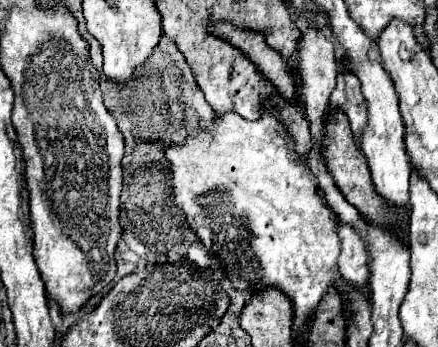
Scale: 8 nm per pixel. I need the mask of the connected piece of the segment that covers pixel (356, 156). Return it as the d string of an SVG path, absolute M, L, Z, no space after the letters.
M334 112L334 116L330 116L330 120L326 122L326 130L324 130L324 140L322 140L322 156L326 160L326 166L330 170L330 174L334 176L334 182L336 186L342 190L344 198L356 206L364 218L370 218L372 222L378 222L382 220L382 224L392 224L392 226L408 226L408 210L394 210L394 208L388 208L380 196L376 196L374 192L374 186L370 182L370 170L368 170L368 164L366 164L366 158L364 154L356 148L354 144L354 136L352 136L352 130L350 130L350 124L346 120L346 116L342 112Z

